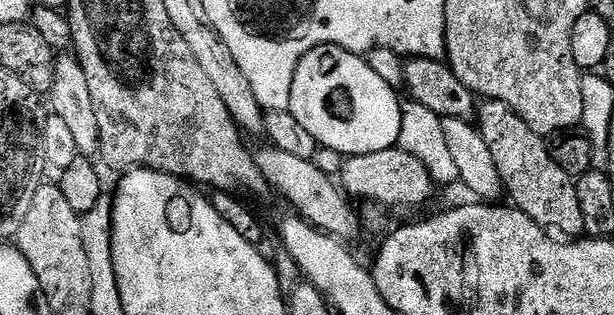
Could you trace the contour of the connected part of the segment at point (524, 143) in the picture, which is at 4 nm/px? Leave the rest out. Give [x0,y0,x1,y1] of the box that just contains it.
[476,99,581,236]

